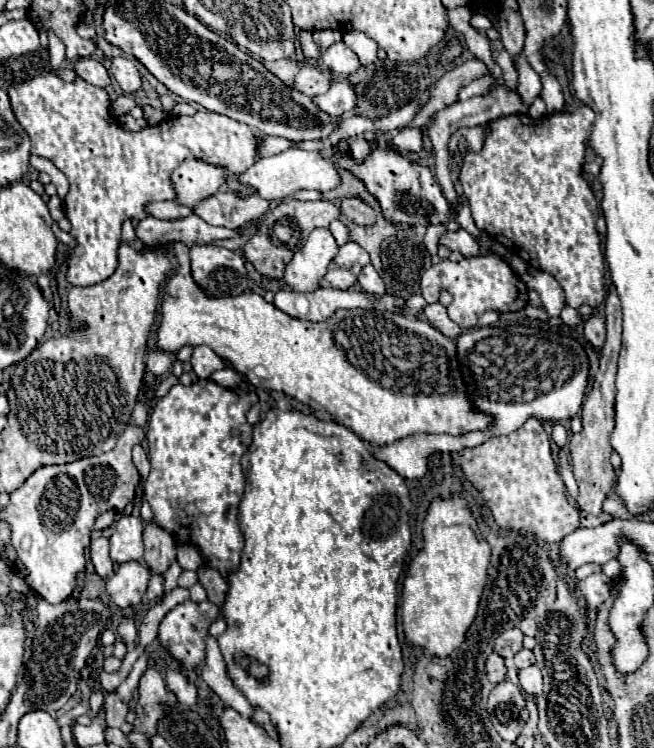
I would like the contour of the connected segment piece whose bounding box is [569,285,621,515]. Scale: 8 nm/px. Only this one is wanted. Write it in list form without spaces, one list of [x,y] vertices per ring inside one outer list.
[[[609,285],[607,299],[605,299],[605,321],[607,321],[607,339],[601,351],[601,365],[595,375],[595,383],[591,393],[587,395],[583,409],[581,409],[581,421],[583,429],[581,433],[573,435],[569,441],[571,449],[571,469],[579,485],[579,497],[577,505],[587,513],[601,513],[601,505],[607,499],[607,495],[615,487],[615,469],[611,465],[611,429],[615,429],[615,373],[617,373],[617,357],[621,349],[621,317],[619,317],[619,295],[615,293],[615,287]]]

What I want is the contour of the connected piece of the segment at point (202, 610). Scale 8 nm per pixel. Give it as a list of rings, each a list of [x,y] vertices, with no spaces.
[[[209,599],[195,603],[195,601],[185,601],[177,607],[173,607],[165,619],[159,625],[159,641],[171,651],[171,655],[175,659],[179,659],[183,663],[183,667],[193,669],[195,665],[199,665],[205,659],[205,635],[209,631],[209,625],[213,621],[217,621],[219,617],[219,607],[215,603],[211,603]]]

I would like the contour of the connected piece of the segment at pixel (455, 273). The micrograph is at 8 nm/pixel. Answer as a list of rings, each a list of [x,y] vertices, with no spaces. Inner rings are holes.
[[[495,253],[463,259],[459,263],[443,259],[441,263],[431,265],[421,274],[421,295],[427,303],[435,303],[439,299],[441,289],[451,291],[453,303],[447,307],[447,311],[449,317],[463,329],[477,327],[477,319],[487,309],[507,313],[525,307],[527,301],[527,285],[521,281],[521,277],[515,275],[509,263],[503,261],[503,257],[495,257]]]

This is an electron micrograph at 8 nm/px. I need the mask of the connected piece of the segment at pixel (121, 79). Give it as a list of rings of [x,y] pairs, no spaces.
[[[113,57],[109,71],[111,71],[111,75],[115,77],[115,81],[119,83],[119,87],[123,89],[125,95],[133,95],[135,91],[139,91],[141,75],[139,75],[139,71],[137,71],[137,67],[131,59]]]

